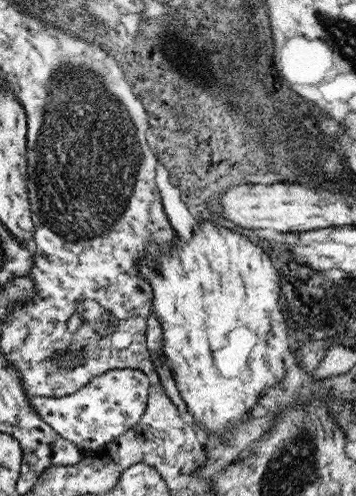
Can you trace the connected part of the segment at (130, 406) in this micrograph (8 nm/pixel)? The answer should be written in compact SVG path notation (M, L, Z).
M124 368L107 371L77 392L61 398L27 397L40 419L57 434L83 450L92 451L105 446L139 422L147 408L149 385L148 376L144 372Z

